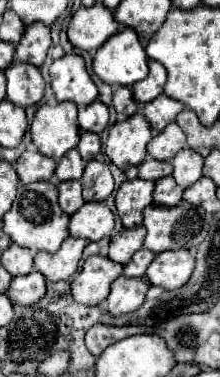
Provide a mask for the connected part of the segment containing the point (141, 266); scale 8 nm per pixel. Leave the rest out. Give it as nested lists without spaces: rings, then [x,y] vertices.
[[[139,249],[139,251],[131,257],[131,261],[125,265],[125,273],[123,273],[123,275],[127,275],[127,277],[145,275],[145,271],[147,271],[149,263],[153,261],[153,257],[155,257],[155,253],[151,253],[149,249]]]

